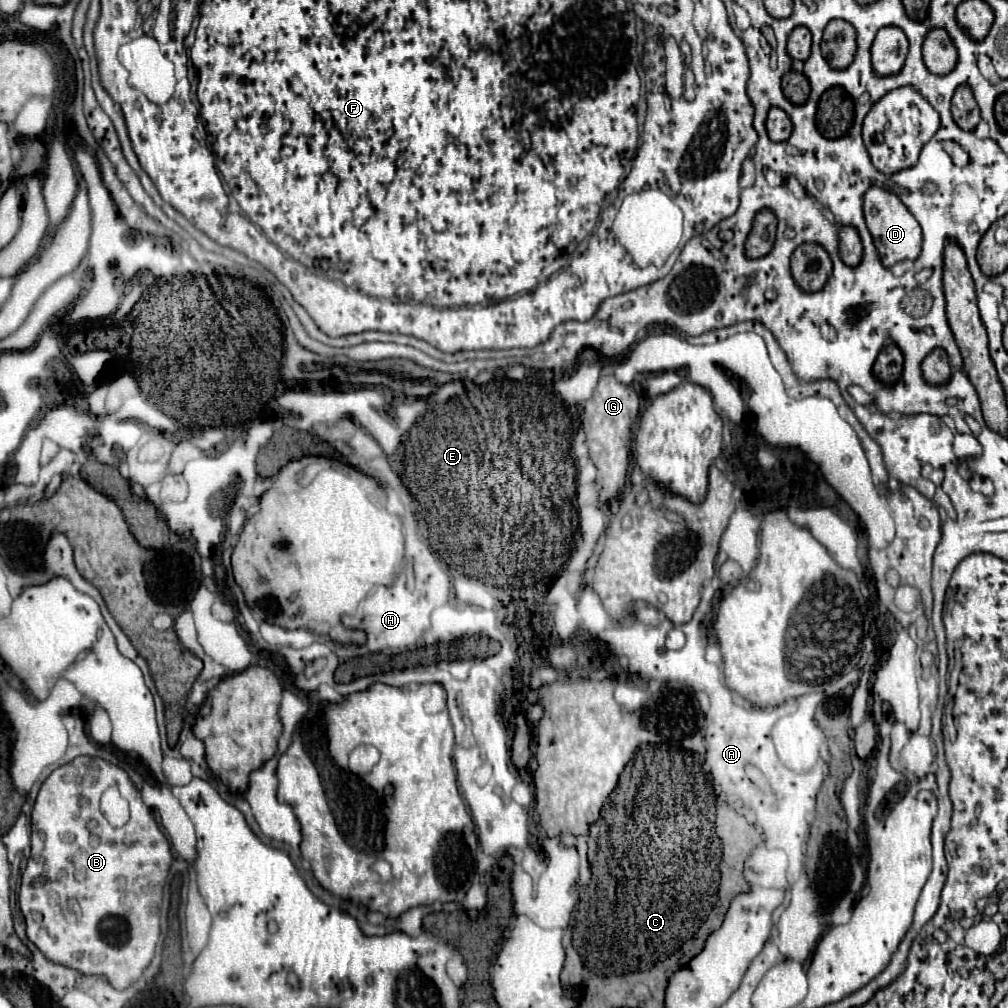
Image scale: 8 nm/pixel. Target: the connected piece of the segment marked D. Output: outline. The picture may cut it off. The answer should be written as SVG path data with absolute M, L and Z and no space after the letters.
M870 187L864 193L864 219L868 225L868 231L874 239L874 245L878 249L880 261L884 267L892 267L898 261L910 259L914 261L922 251L922 229L918 221L912 217L912 213L904 207L904 203L898 199L898 195L882 189L882 187Z

